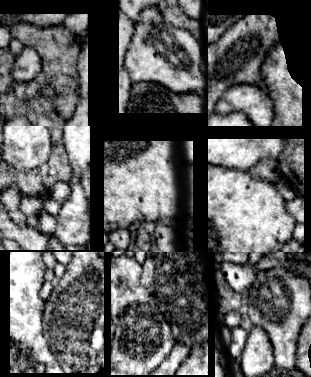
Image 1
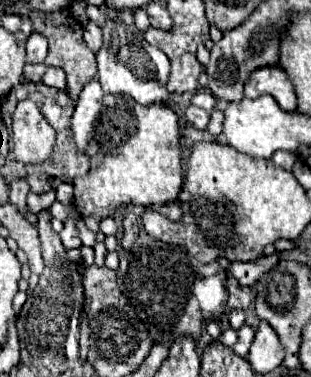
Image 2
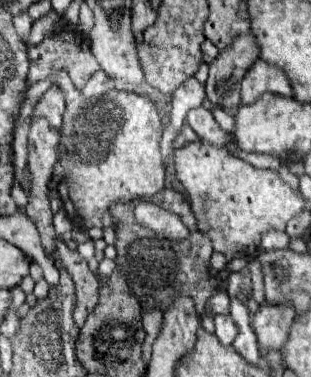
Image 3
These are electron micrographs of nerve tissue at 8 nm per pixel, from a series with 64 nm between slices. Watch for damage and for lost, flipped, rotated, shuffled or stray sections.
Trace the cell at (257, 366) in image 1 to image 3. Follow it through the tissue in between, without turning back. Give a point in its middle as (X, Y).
(273, 327)

